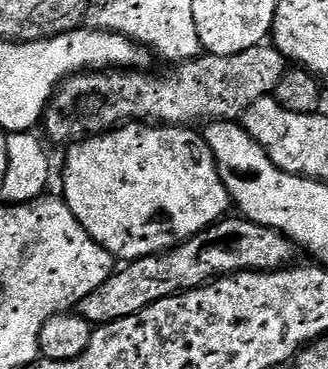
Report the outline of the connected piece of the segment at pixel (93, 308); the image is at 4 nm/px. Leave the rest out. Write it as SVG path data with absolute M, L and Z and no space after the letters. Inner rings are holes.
M244 219L229 220L218 221L167 253L140 257L121 267L125 269L118 268L112 277L80 301L75 307L76 312L94 327L110 325L124 317L134 317L140 309L154 305L159 299L198 289L219 277L232 277L235 273L269 273L273 269L284 269L292 262L289 260L295 246L278 229L268 229Z

